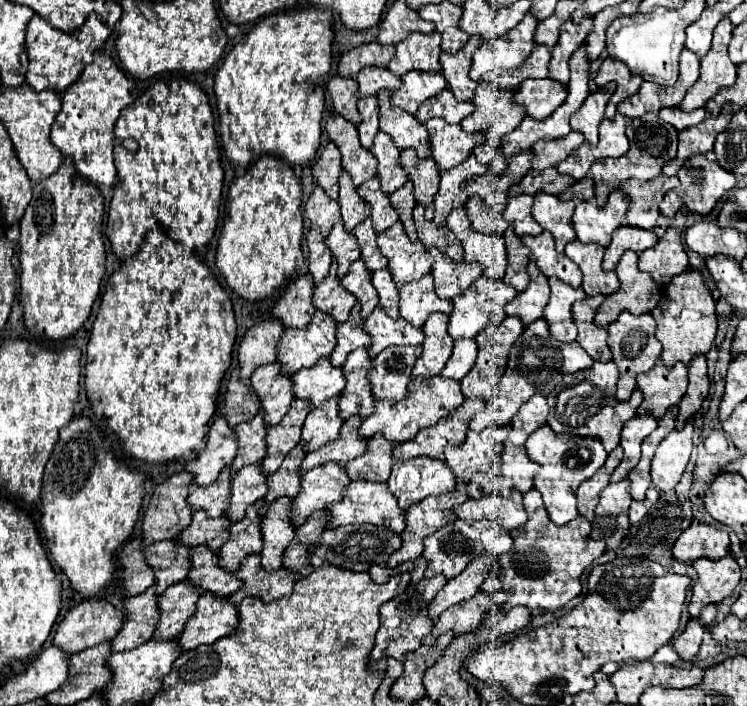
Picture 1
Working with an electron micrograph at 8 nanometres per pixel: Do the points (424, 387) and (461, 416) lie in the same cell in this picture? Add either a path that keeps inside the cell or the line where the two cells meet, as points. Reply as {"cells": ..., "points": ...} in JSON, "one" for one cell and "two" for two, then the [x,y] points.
{"cells":"two","points":[[397,445],[413,440],[414,436],[422,428],[436,426],[442,418],[447,418],[448,414],[458,408],[458,406],[461,406],[465,400]]}

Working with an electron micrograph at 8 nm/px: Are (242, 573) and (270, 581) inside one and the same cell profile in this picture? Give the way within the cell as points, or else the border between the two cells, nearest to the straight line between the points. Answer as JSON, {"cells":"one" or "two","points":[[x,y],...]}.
{"cells":"one","points":[[256,584]]}

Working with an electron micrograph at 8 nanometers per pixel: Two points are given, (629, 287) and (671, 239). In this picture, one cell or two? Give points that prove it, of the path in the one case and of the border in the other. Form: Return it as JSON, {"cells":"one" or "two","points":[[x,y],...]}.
{"cells":"two","points":[[639,253],[638,268],[641,271],[646,271],[648,274],[650,274],[650,276],[654,279],[654,282],[657,282],[658,286],[664,290]]}

